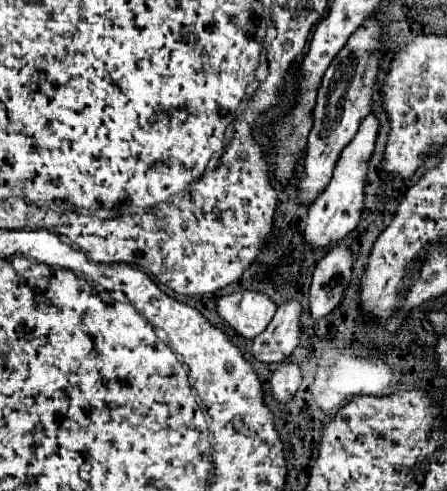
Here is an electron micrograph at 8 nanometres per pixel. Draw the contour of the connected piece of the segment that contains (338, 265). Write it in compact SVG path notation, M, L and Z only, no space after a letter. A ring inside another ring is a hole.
M333 246L317 262L309 288L309 308L313 318L323 318L335 310L351 280L351 270L353 252L349 246Z

